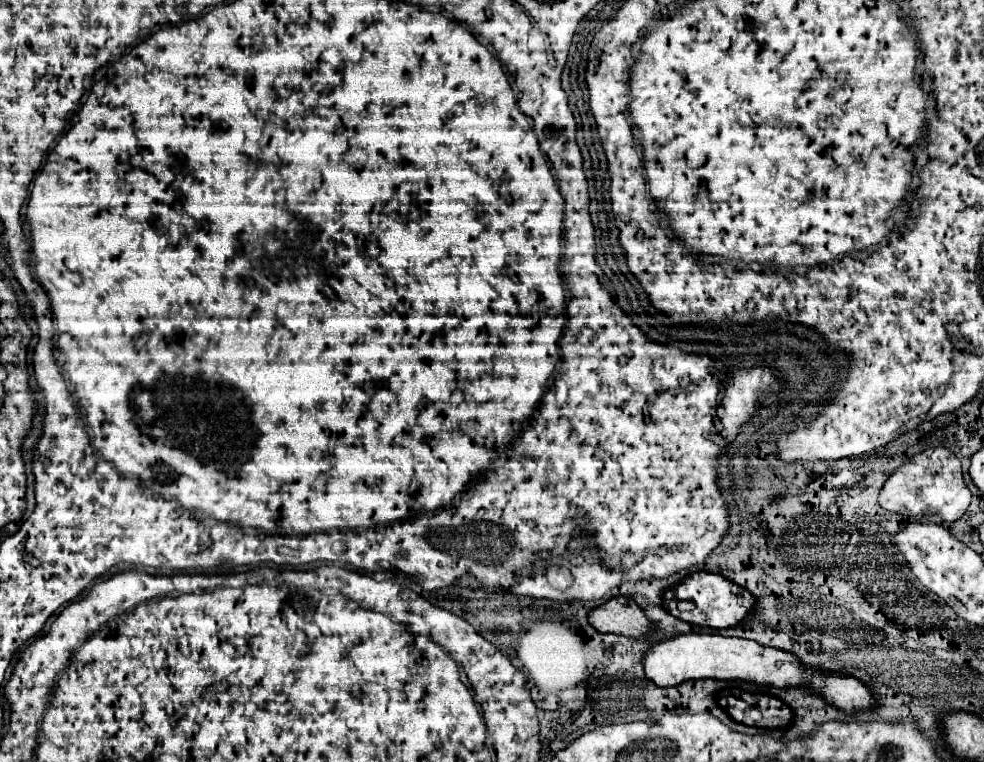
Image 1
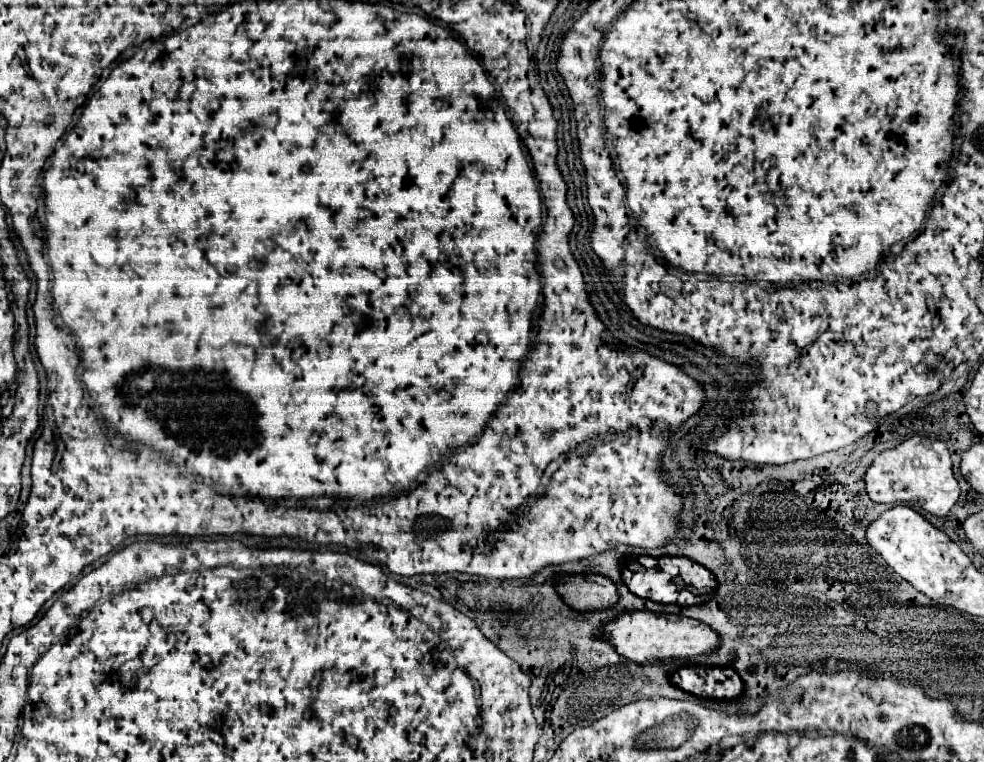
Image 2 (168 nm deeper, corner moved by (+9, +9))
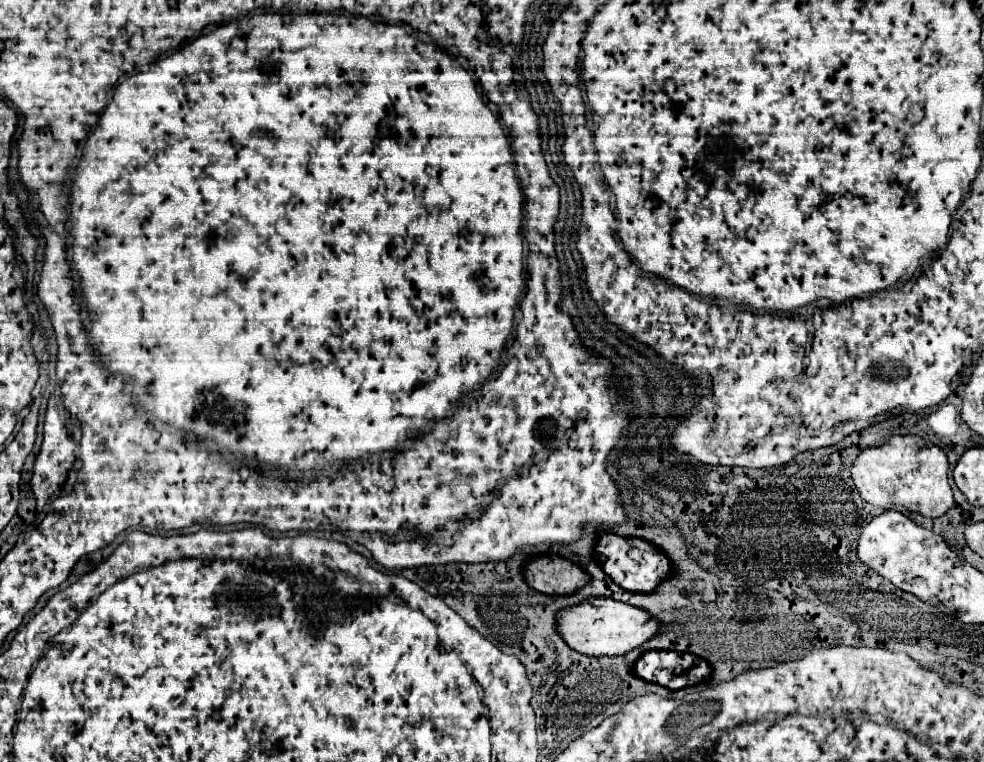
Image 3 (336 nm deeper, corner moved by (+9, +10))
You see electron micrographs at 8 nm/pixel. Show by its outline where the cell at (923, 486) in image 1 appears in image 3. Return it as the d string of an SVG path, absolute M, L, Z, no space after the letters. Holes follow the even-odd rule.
M892 436L886 444L864 450L850 472L860 496L868 504L880 506L884 510L904 506L910 512L938 518L954 506L954 494L948 484L946 452L918 436Z

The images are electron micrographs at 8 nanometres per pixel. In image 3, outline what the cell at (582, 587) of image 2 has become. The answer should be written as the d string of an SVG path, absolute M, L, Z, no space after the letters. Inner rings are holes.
M544 554L532 558L526 564L526 582L542 594L570 596L586 586L590 582L590 576L578 564L562 556Z

